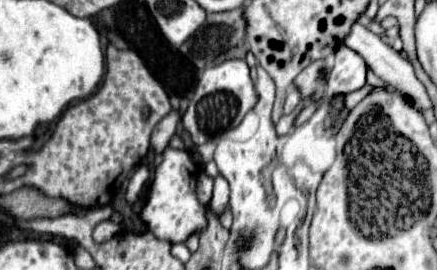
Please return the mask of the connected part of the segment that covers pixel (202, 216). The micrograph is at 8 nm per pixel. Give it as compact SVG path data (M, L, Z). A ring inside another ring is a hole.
M167 147L163 151L163 161L161 165L155 169L155 177L149 189L149 199L141 211L141 219L147 223L149 231L157 237L157 239L167 239L169 243L185 243L193 233L201 233L207 227L207 207L203 207L195 195L195 185L197 185L197 175L199 175L199 167L195 165L195 161L191 159L191 155L185 149L173 149Z

